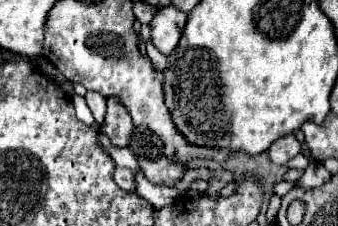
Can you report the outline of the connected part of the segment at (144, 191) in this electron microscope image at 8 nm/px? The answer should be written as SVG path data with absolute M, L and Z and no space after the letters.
M143 171L135 173L135 193L143 199L147 199L155 209L171 205L179 193L175 187L165 187L165 185L153 185L147 181L147 177L143 175Z

